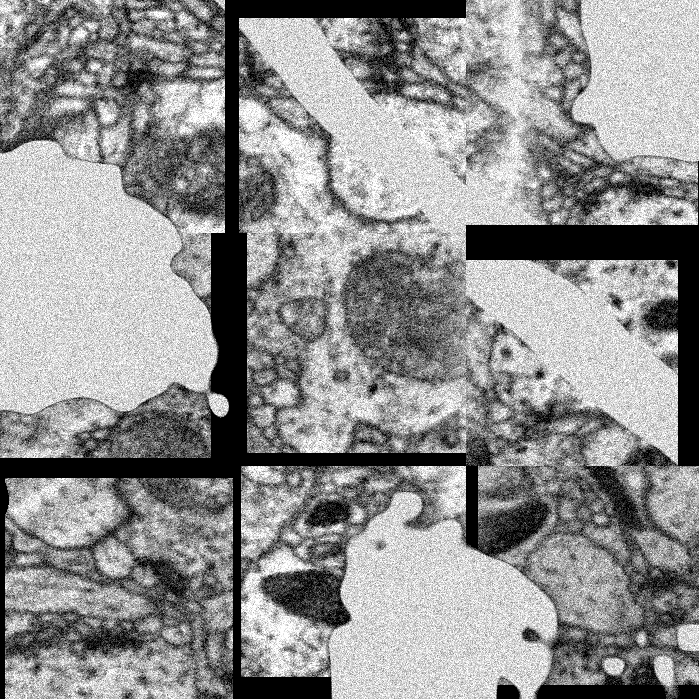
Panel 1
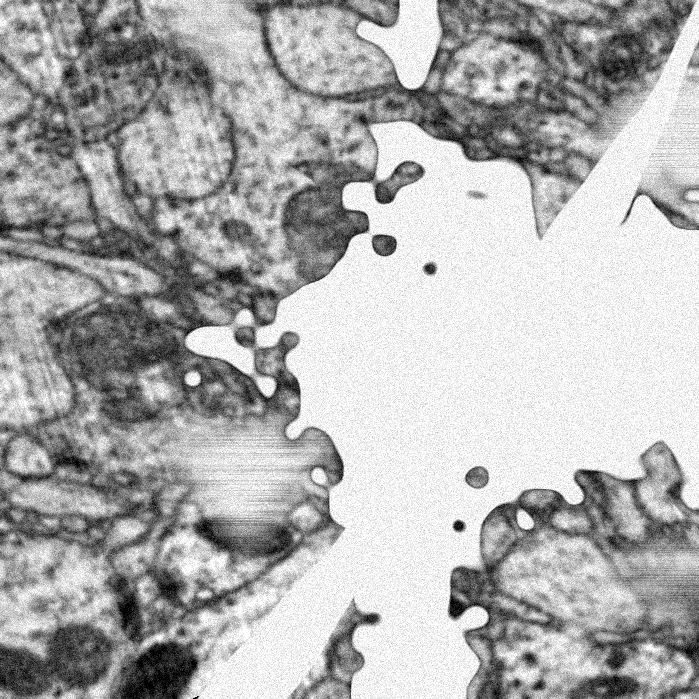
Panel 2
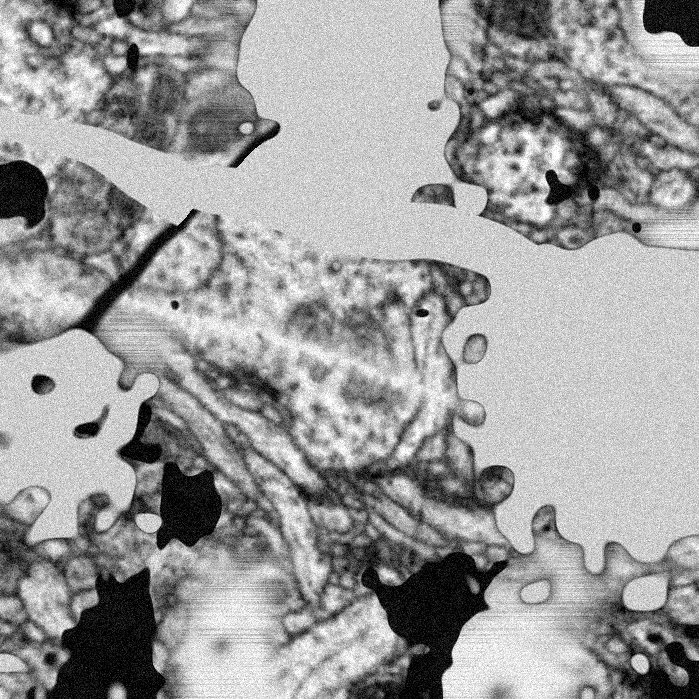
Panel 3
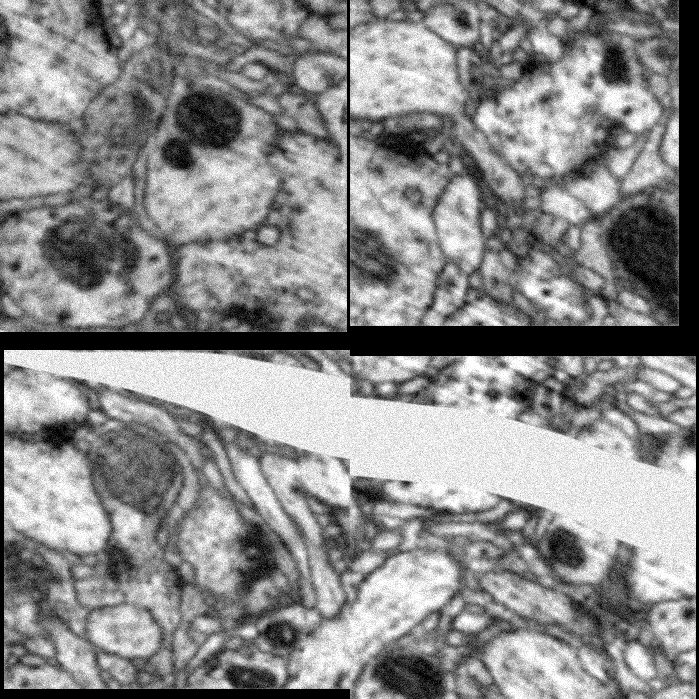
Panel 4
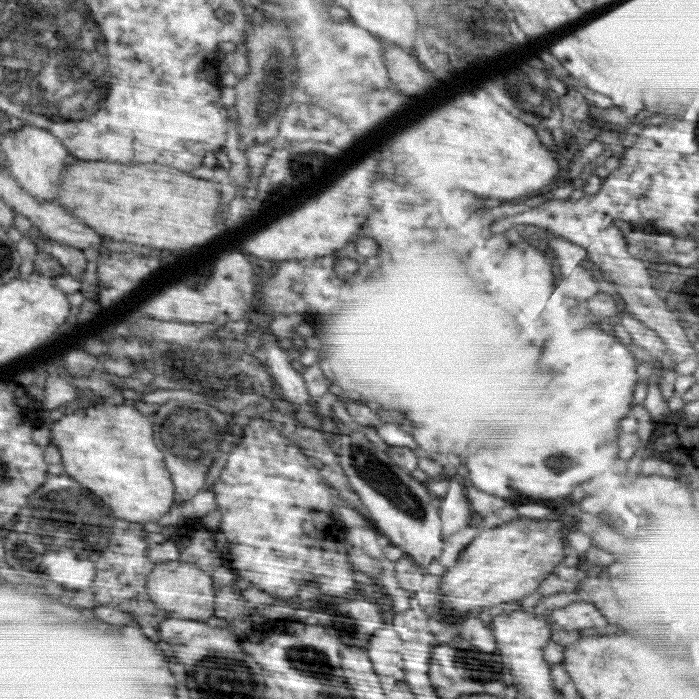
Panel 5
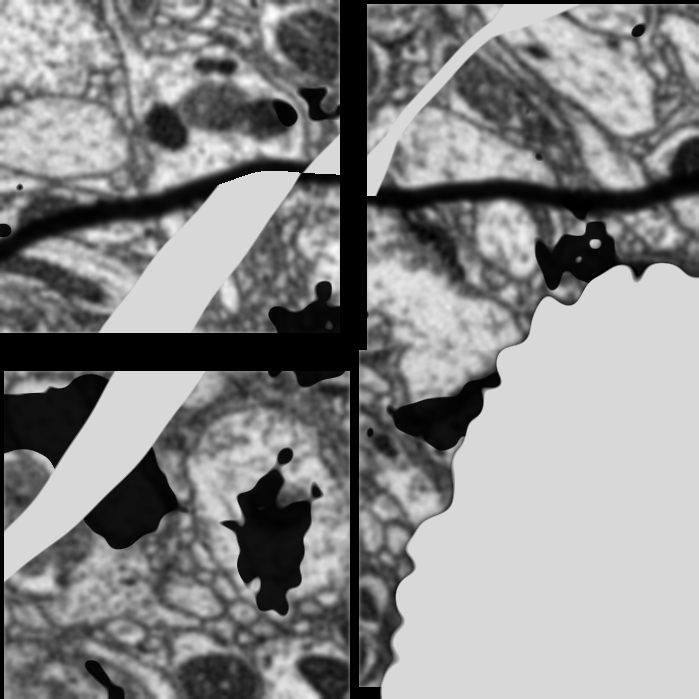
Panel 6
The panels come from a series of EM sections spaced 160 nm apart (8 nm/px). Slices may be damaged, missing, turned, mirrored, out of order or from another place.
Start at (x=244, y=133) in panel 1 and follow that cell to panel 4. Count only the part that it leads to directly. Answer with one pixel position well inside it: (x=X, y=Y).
(x=370, y=264)

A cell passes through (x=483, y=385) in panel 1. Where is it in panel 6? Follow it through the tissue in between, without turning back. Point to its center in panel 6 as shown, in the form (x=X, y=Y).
(x=506, y=235)

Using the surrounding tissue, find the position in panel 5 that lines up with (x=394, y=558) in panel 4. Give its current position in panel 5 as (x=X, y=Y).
(x=465, y=538)

